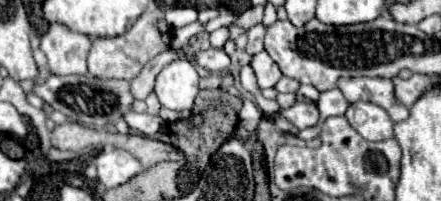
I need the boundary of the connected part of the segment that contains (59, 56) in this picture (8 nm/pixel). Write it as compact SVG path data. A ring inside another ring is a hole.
M50 24L40 42L40 50L46 54L48 66L54 74L86 74L90 46L90 36L70 32L64 24Z

